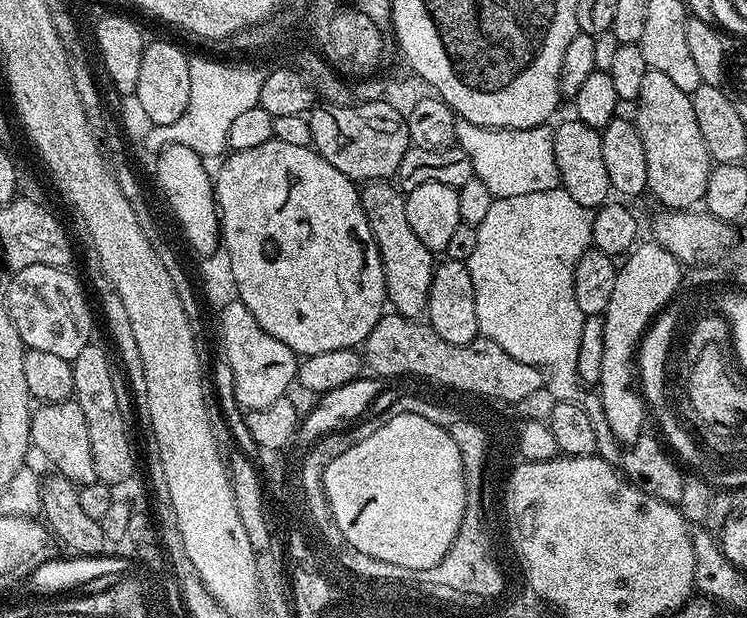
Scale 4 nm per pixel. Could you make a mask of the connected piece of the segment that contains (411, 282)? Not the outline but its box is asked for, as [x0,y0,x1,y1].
[360,180,434,318]

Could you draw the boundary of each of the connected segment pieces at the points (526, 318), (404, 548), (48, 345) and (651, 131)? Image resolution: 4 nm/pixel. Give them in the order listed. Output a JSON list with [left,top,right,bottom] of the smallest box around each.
[[466,187,593,400],[326,414,466,570],[8,266,93,362],[634,68,713,210]]

